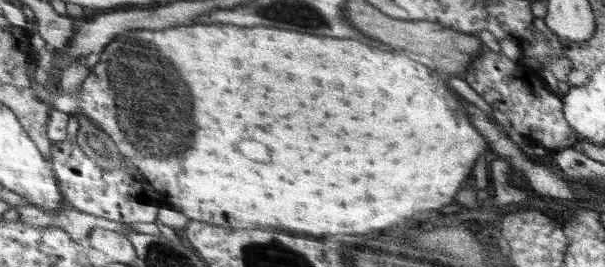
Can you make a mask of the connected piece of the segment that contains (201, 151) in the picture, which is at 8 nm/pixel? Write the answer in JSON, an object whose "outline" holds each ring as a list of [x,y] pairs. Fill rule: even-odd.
{"outline":[[[197,24],[197,26],[179,26],[167,30],[137,30],[137,32],[121,33],[101,53],[101,60],[92,68],[89,78],[83,83],[78,93],[65,93],[57,90],[51,95],[38,86],[38,94],[47,104],[55,109],[77,114],[84,112],[92,120],[100,122],[102,128],[119,146],[125,158],[133,158],[133,150],[137,148],[143,156],[155,156],[155,186],[163,204],[183,216],[196,221],[207,221],[214,225],[229,228],[255,228],[255,226],[271,226],[285,232],[299,234],[365,234],[371,230],[381,230],[391,224],[403,222],[405,218],[415,216],[417,212],[438,211],[449,206],[459,186],[469,176],[475,160],[487,152],[486,136],[479,132],[466,110],[467,102],[447,83],[447,77],[435,69],[427,61],[405,54],[405,50],[379,50],[377,46],[367,46],[357,40],[339,40],[339,38],[321,38],[313,34],[299,34],[295,30],[257,26],[243,28],[231,24]],[[243,138],[259,140],[267,148],[271,148],[271,162],[255,162],[243,156],[237,150],[237,144]],[[275,156],[283,156],[283,160],[273,160]]]}

